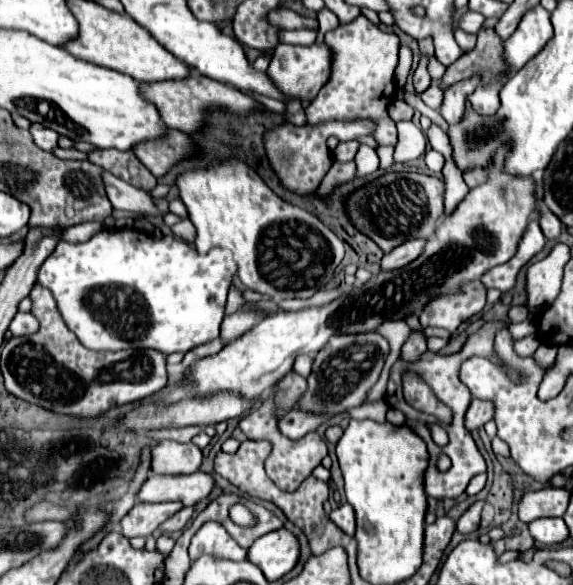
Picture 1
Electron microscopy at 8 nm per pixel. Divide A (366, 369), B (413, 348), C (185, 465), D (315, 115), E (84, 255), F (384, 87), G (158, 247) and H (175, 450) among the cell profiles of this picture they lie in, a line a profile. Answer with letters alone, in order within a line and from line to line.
A
B
C H
D F
E G

